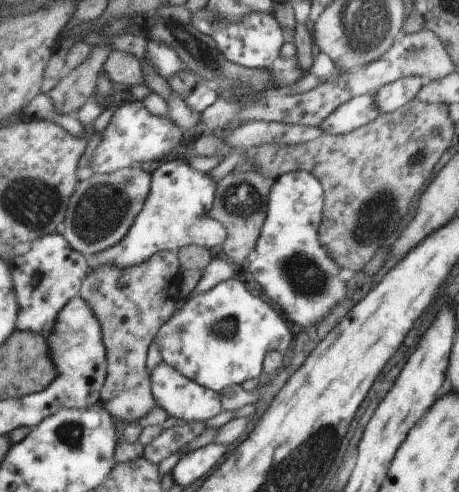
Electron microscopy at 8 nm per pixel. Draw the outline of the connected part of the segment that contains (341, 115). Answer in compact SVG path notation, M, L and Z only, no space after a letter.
M372 93L350 98L332 110L318 127L331 136L348 133L380 115L373 103Z

